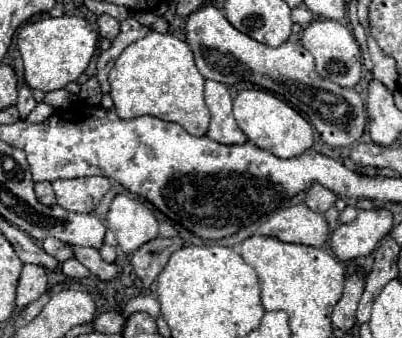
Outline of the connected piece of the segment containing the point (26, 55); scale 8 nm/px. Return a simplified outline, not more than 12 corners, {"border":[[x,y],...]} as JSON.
{"border":[[77,16],[23,26],[25,82],[65,88],[95,54],[97,28]]}

